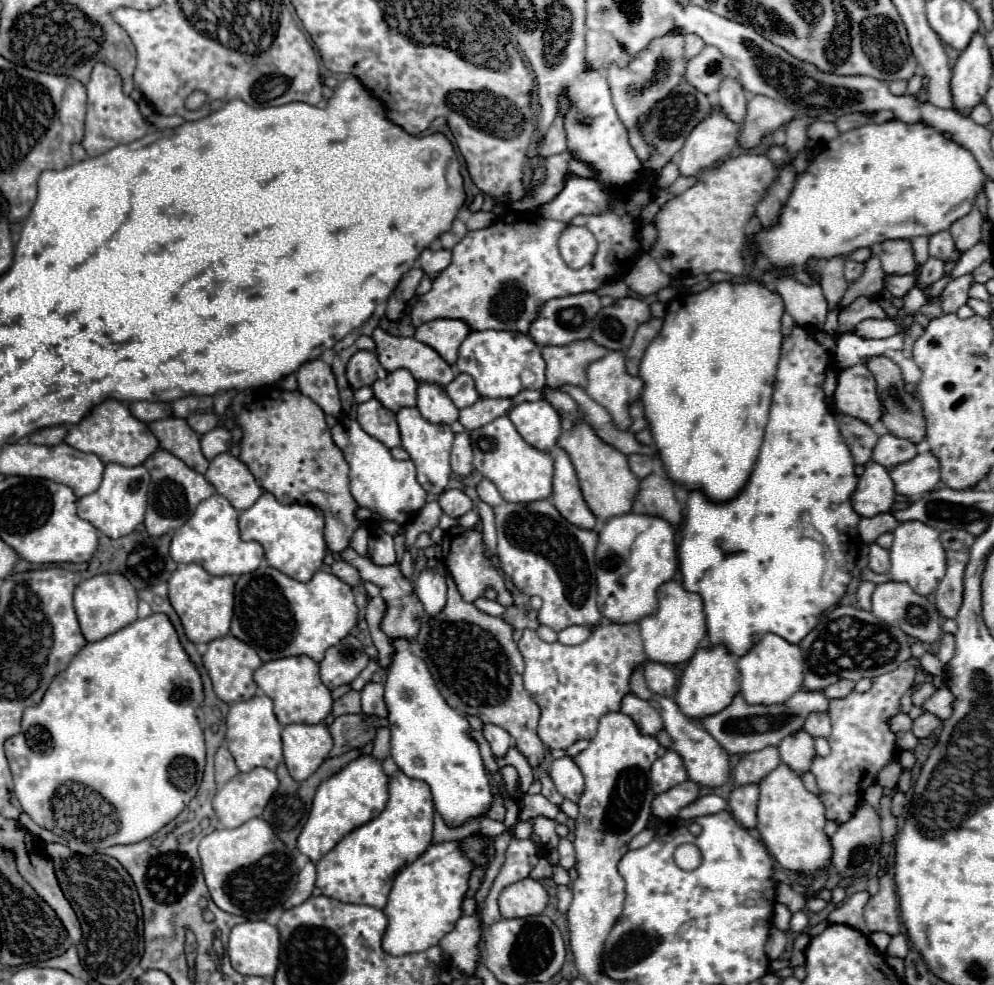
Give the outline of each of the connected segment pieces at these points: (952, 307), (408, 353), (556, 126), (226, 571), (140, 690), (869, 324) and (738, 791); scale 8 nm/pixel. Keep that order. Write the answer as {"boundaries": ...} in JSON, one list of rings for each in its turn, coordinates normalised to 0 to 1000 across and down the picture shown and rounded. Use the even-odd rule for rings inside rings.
{"boundaries":[[[[968,279],[962,283],[956,283],[956,287],[950,291],[946,306],[948,306],[948,316],[950,318],[962,318],[964,312],[968,312],[974,306],[974,293],[980,287],[978,279]]],[[[378,334],[374,344],[378,346],[378,360],[388,377],[410,375],[421,389],[441,389],[449,393],[455,385],[455,373],[431,350],[416,342],[396,342],[384,334]]],[[[565,117],[559,119],[559,123],[555,125],[555,129],[551,131],[545,151],[543,151],[543,159],[549,161],[553,157],[561,157],[569,153],[569,139],[567,139],[567,131],[565,131]]],[[[215,501],[197,515],[195,523],[181,537],[175,539],[171,565],[177,572],[199,572],[211,584],[245,584],[262,576],[266,568],[266,557],[262,551],[241,547],[239,519],[231,513],[227,505]]],[[[155,622],[147,628],[137,628],[135,632],[123,637],[121,641],[97,651],[87,653],[85,659],[70,671],[68,679],[52,691],[44,710],[36,718],[28,718],[22,726],[22,742],[16,748],[6,752],[6,771],[14,789],[14,807],[20,813],[24,825],[44,842],[50,842],[54,848],[64,852],[82,852],[97,862],[107,862],[113,858],[129,858],[139,856],[161,844],[167,836],[171,836],[181,823],[187,821],[191,811],[197,807],[203,785],[205,785],[205,746],[203,738],[197,730],[197,720],[203,716],[203,691],[195,673],[185,663],[179,645],[165,622]]],[[[869,324],[859,332],[859,338],[865,342],[879,342],[879,344],[891,344],[901,338],[909,338],[909,334],[899,328],[897,324]]],[[[748,797],[740,799],[734,805],[732,813],[736,827],[748,842],[759,842],[761,840],[761,819],[763,819],[763,797]]]]}

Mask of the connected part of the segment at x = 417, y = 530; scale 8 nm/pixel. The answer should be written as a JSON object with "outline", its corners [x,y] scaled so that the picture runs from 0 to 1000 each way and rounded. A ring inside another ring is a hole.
{"outline":[[[433,509],[429,511],[427,517],[423,517],[423,521],[416,525],[416,529],[412,529],[408,533],[408,557],[412,557],[419,549],[419,545],[427,539],[435,539],[441,533],[441,527],[445,523],[445,517],[441,513],[441,509]]]}

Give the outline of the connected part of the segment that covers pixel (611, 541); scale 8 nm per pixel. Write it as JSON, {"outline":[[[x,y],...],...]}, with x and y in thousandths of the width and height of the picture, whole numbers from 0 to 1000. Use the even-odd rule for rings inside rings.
{"outline":[[[630,521],[606,533],[600,557],[602,618],[616,632],[638,632],[662,620],[660,600],[680,582],[682,565],[678,537],[672,529],[654,523]]]}

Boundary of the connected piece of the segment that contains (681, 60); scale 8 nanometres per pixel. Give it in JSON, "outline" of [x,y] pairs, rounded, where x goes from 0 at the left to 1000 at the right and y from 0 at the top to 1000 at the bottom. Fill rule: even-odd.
{"outline":[[[676,29],[674,34],[656,40],[654,46],[648,52],[644,52],[630,68],[622,68],[620,64],[616,64],[610,70],[610,80],[614,84],[618,109],[632,133],[634,147],[644,165],[650,165],[658,157],[658,149],[652,147],[646,139],[646,127],[652,123],[652,117],[660,103],[666,103],[688,80],[690,64],[692,62],[688,58],[688,34],[684,29]]]}

